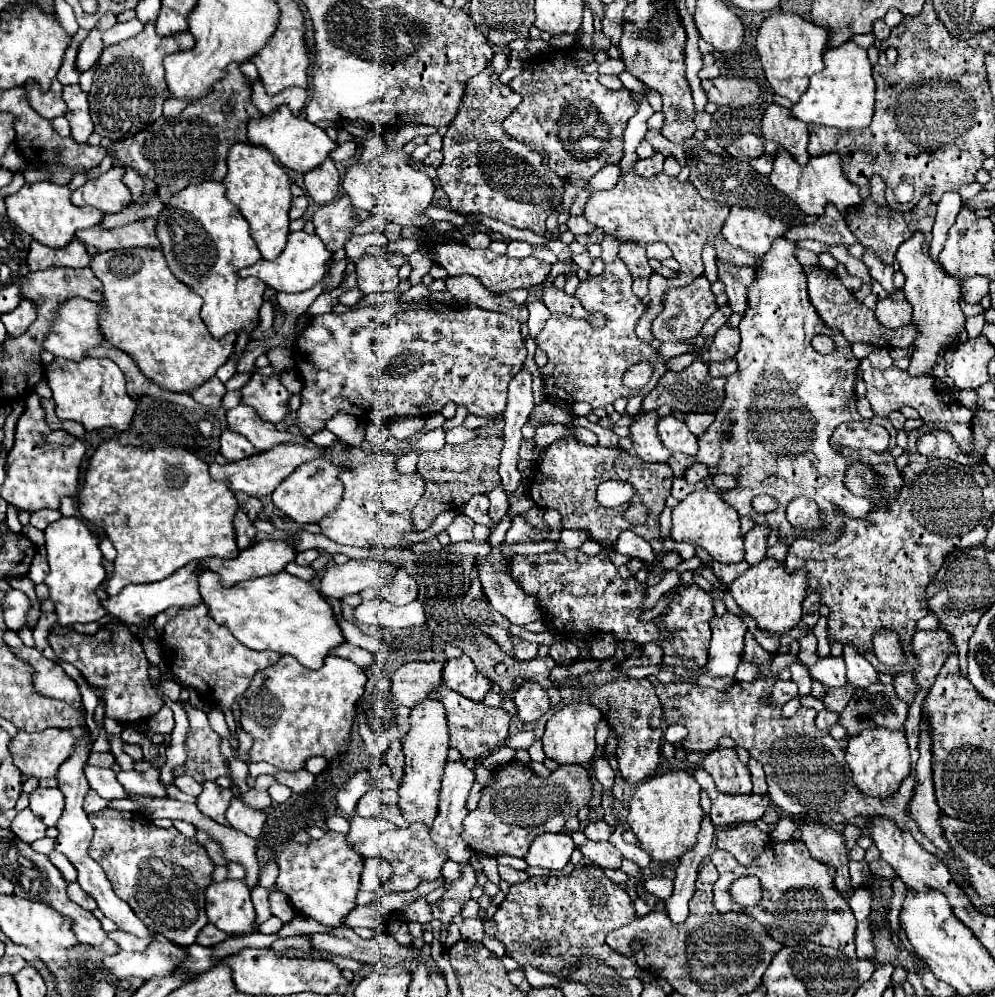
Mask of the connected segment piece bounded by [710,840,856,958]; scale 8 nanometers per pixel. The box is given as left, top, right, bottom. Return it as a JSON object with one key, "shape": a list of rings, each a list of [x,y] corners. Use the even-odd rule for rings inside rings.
{"shape":[[[792,840],[786,844],[768,844],[768,852],[762,852],[754,866],[744,868],[730,852],[716,850],[710,860],[716,864],[720,878],[714,884],[714,906],[718,912],[736,910],[730,902],[728,886],[724,884],[724,876],[748,876],[754,874],[762,882],[762,900],[758,906],[748,908],[746,912],[758,920],[768,934],[778,940],[782,946],[794,946],[800,942],[816,942],[820,946],[830,946],[846,954],[848,958],[856,956],[854,934],[856,934],[856,918],[848,906],[848,900],[834,886],[834,868],[820,864],[814,860],[800,840]]]}

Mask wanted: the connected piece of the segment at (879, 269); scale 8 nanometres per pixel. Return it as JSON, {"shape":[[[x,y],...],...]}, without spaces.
{"shape":[[[868,248],[864,250],[864,254],[862,254],[862,262],[868,266],[868,270],[870,270],[870,276],[876,280],[876,282],[880,282],[888,292],[894,292],[896,288],[892,286],[892,278],[894,278],[894,268],[892,266],[888,266],[888,264],[884,264],[874,252],[870,252]]]}

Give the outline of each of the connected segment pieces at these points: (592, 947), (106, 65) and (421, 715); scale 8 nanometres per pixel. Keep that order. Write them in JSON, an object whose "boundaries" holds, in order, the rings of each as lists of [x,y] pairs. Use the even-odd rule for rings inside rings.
{"boundaries":[[[[592,866],[592,868],[576,868],[568,878],[534,876],[534,878],[528,878],[526,882],[512,884],[506,894],[506,900],[498,906],[492,920],[482,918],[482,924],[484,924],[484,934],[500,940],[506,948],[506,954],[512,956],[518,964],[522,964],[522,966],[530,964],[544,972],[560,974],[562,980],[566,978],[566,972],[576,970],[576,966],[580,964],[580,956],[588,956],[588,954],[610,964],[622,978],[640,978],[642,970],[638,968],[638,964],[632,962],[630,958],[614,952],[606,944],[608,932],[630,924],[634,918],[636,918],[636,910],[634,910],[634,902],[628,896],[628,892],[622,890],[612,880],[608,880],[598,866]],[[544,948],[548,948],[550,956],[562,956],[562,958],[546,958],[546,952],[542,952]]],[[[148,22],[140,34],[120,44],[106,46],[98,60],[94,84],[88,94],[94,132],[110,138],[112,142],[120,142],[136,136],[152,122],[156,122],[162,116],[162,104],[168,98],[162,58],[166,54],[192,48],[192,44],[194,36],[188,30],[172,36],[158,36],[154,22]]],[[[426,696],[420,700],[410,714],[410,732],[402,740],[402,752],[406,756],[406,766],[404,766],[404,780],[400,782],[398,794],[400,794],[400,810],[408,822],[424,822],[432,826],[432,820],[436,818],[438,812],[438,794],[440,794],[440,780],[444,776],[444,766],[446,766],[446,754],[448,754],[448,740],[450,740],[450,730],[448,730],[448,720],[446,720],[446,710],[440,700],[434,696]]]]}

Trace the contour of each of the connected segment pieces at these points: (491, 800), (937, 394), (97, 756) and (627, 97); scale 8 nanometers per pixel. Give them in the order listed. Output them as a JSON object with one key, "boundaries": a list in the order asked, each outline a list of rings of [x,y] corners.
{"boundaries":[[[[510,762],[492,772],[494,786],[482,790],[482,798],[466,818],[464,818],[464,840],[476,852],[486,852],[492,856],[510,854],[524,858],[528,844],[544,832],[562,832],[564,824],[578,814],[592,798],[590,774],[582,766],[558,766],[548,778],[536,776],[528,766],[520,762]]],[[[866,358],[860,360],[862,378],[868,388],[868,402],[872,404],[872,410],[876,416],[888,416],[892,410],[900,410],[902,406],[912,406],[918,410],[920,418],[924,422],[970,422],[974,412],[962,406],[956,398],[952,398],[950,390],[938,390],[938,382],[934,376],[908,376],[906,370],[900,370],[896,366],[878,370],[874,368]]],[[[92,752],[88,758],[90,766],[100,766],[100,768],[112,768],[114,766],[114,756],[112,752]]],[[[594,32],[594,46],[576,46],[572,52],[548,50],[526,60],[522,74],[510,86],[522,94],[522,104],[506,120],[504,128],[516,140],[532,148],[542,148],[550,168],[564,180],[588,180],[606,164],[620,162],[624,152],[624,128],[636,112],[636,100],[630,90],[608,90],[596,76],[584,74],[584,66],[594,62],[598,50],[608,50],[612,40],[602,32]]]]}

